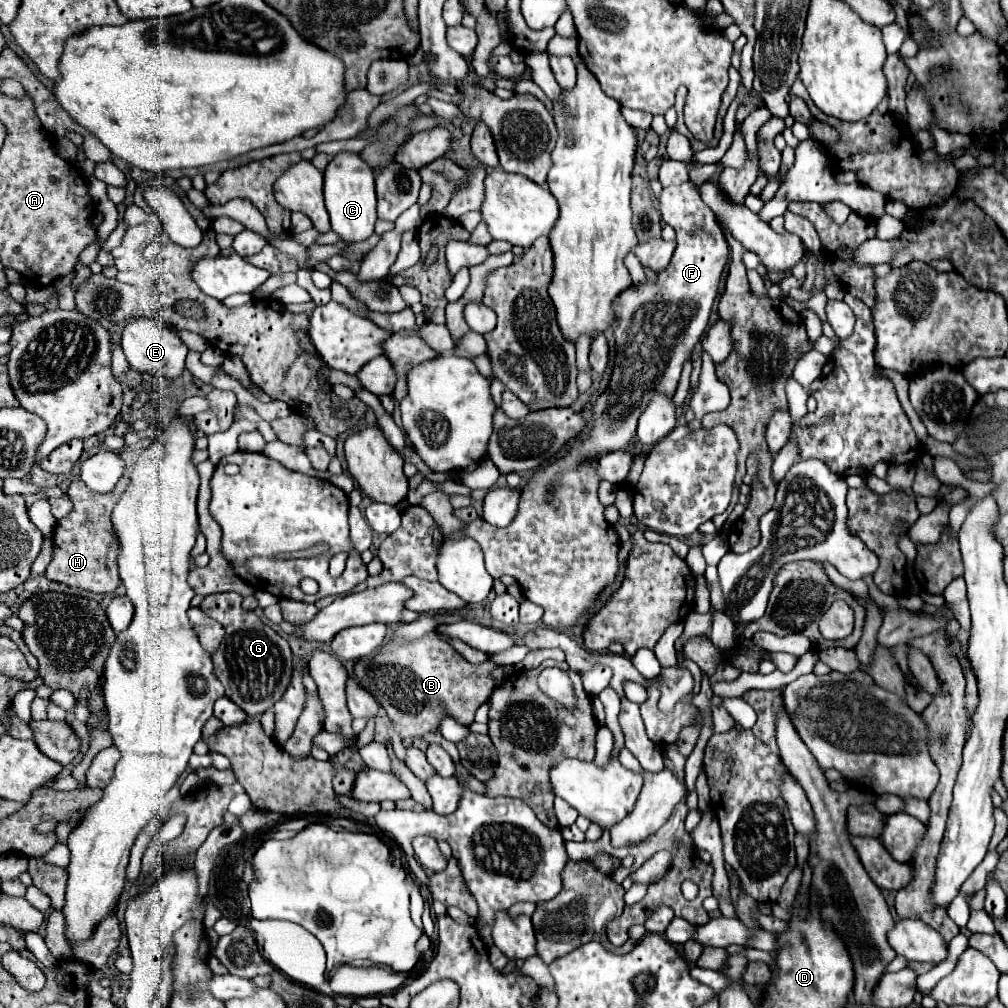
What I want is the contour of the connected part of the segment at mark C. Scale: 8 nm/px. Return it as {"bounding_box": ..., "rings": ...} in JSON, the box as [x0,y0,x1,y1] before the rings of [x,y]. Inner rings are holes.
{"bounding_box":[324,151,376,243],"rings":[[[342,151],[324,171],[324,201],[330,213],[332,231],[336,231],[346,243],[364,241],[374,233],[376,223],[376,193],[374,193],[374,171],[360,159],[360,153]]]}

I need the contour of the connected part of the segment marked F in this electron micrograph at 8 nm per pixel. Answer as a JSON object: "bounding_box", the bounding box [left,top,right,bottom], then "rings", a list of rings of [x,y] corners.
{"bounding_box":[450,179,728,629],"rings":[[[688,179],[680,185],[664,187],[658,197],[658,207],[660,207],[662,219],[668,225],[672,225],[672,229],[676,231],[678,247],[668,267],[664,271],[658,271],[656,283],[646,281],[646,283],[630,285],[614,301],[616,361],[614,361],[614,369],[612,369],[606,391],[600,393],[590,403],[592,421],[594,421],[590,435],[584,437],[578,445],[570,447],[570,451],[566,451],[560,459],[556,459],[554,463],[550,463],[548,467],[532,475],[532,479],[522,489],[518,515],[514,517],[514,521],[508,527],[500,529],[478,517],[450,535],[450,539],[462,539],[462,537],[474,539],[482,547],[488,573],[494,579],[502,575],[514,577],[524,597],[544,609],[542,623],[552,629],[562,629],[566,625],[572,625],[592,605],[598,593],[614,581],[618,573],[620,539],[618,539],[616,529],[604,517],[604,505],[598,501],[598,487],[602,481],[596,473],[598,459],[606,453],[634,449],[636,425],[638,425],[638,419],[644,407],[658,393],[664,393],[668,397],[676,393],[684,363],[690,359],[692,349],[698,345],[700,337],[708,329],[712,303],[720,287],[720,275],[728,261],[728,243],[724,239],[724,233],[718,225],[714,211],[706,203],[702,203],[700,185]]]}

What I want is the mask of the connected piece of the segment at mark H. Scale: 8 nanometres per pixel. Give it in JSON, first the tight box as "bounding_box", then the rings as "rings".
{"bounding_box":[46,479,126,593],"rings":[[[126,479],[116,485],[114,491],[106,495],[92,493],[82,481],[72,481],[68,487],[68,495],[74,503],[74,509],[58,521],[52,543],[54,557],[46,569],[46,577],[50,581],[60,581],[70,587],[80,587],[92,593],[112,593],[120,585],[120,575],[116,567],[116,535],[112,535],[112,507],[118,503],[122,491],[126,487]]]}

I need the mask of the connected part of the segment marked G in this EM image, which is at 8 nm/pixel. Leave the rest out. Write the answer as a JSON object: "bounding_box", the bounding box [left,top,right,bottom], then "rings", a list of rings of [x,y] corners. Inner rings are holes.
{"bounding_box":[200,593,292,717],"rings":[[[216,593],[206,595],[200,609],[214,621],[218,621],[226,635],[220,649],[212,653],[214,675],[226,687],[226,697],[232,699],[248,717],[272,709],[272,705],[284,695],[292,679],[292,649],[284,637],[272,627],[262,623],[254,611],[242,609],[242,595]]]}

